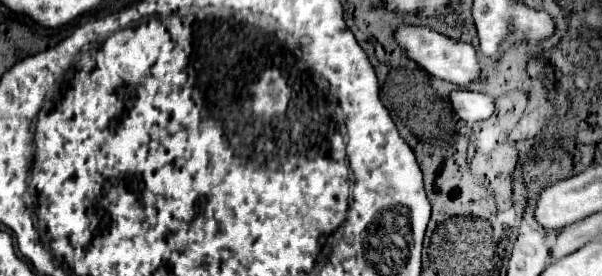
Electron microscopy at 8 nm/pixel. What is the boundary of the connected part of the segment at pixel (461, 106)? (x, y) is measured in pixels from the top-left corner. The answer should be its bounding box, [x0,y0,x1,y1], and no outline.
[450,90,494,122]

